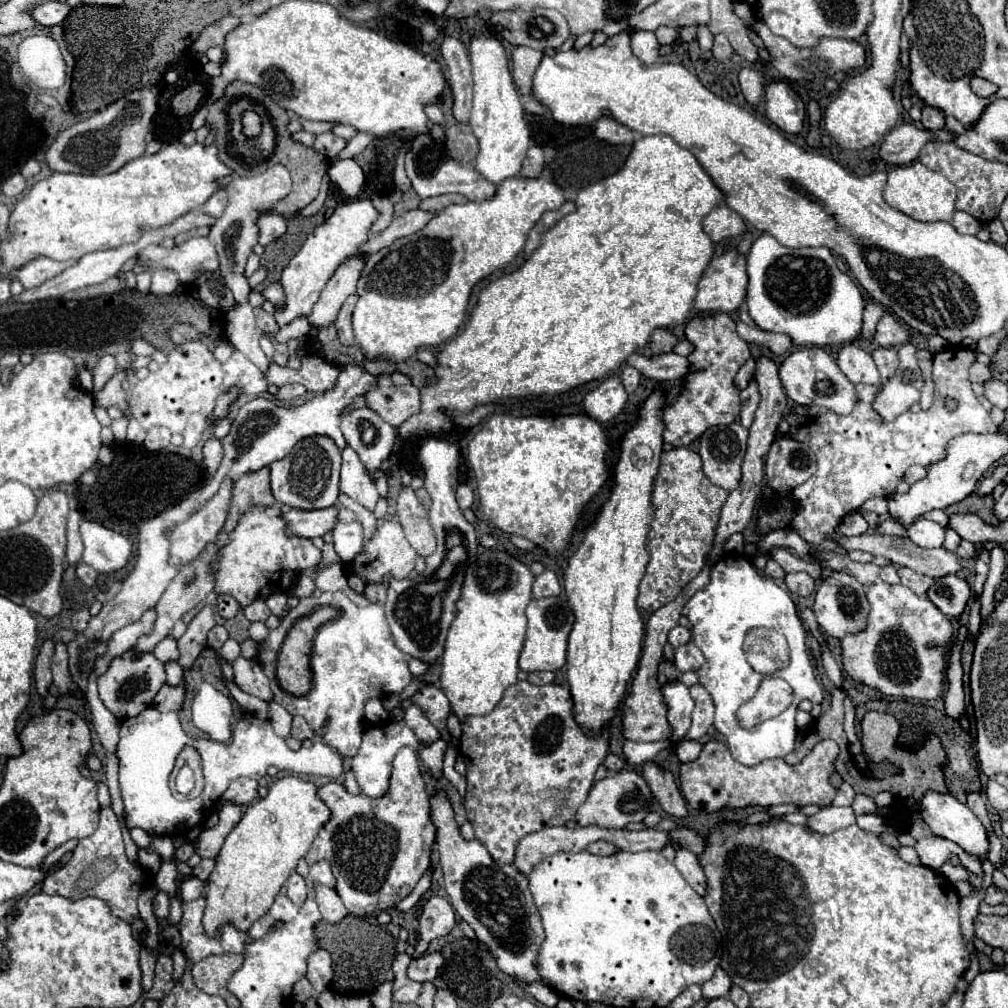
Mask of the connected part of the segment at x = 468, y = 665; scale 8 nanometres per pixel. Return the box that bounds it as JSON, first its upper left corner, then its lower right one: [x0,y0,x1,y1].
[439,550,535,720]

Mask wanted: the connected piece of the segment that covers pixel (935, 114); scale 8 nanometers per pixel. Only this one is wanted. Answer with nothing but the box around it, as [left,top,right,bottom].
[921,106,945,130]

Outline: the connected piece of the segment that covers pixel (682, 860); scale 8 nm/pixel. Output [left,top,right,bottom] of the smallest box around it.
[675,848,707,894]

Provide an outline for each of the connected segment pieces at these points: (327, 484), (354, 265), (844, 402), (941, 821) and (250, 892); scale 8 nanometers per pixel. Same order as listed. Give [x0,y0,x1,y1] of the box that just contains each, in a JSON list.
[[271,436,341,510],[311,256,363,330],[779,346,857,416],[921,792,989,858],[203,776,331,936]]

